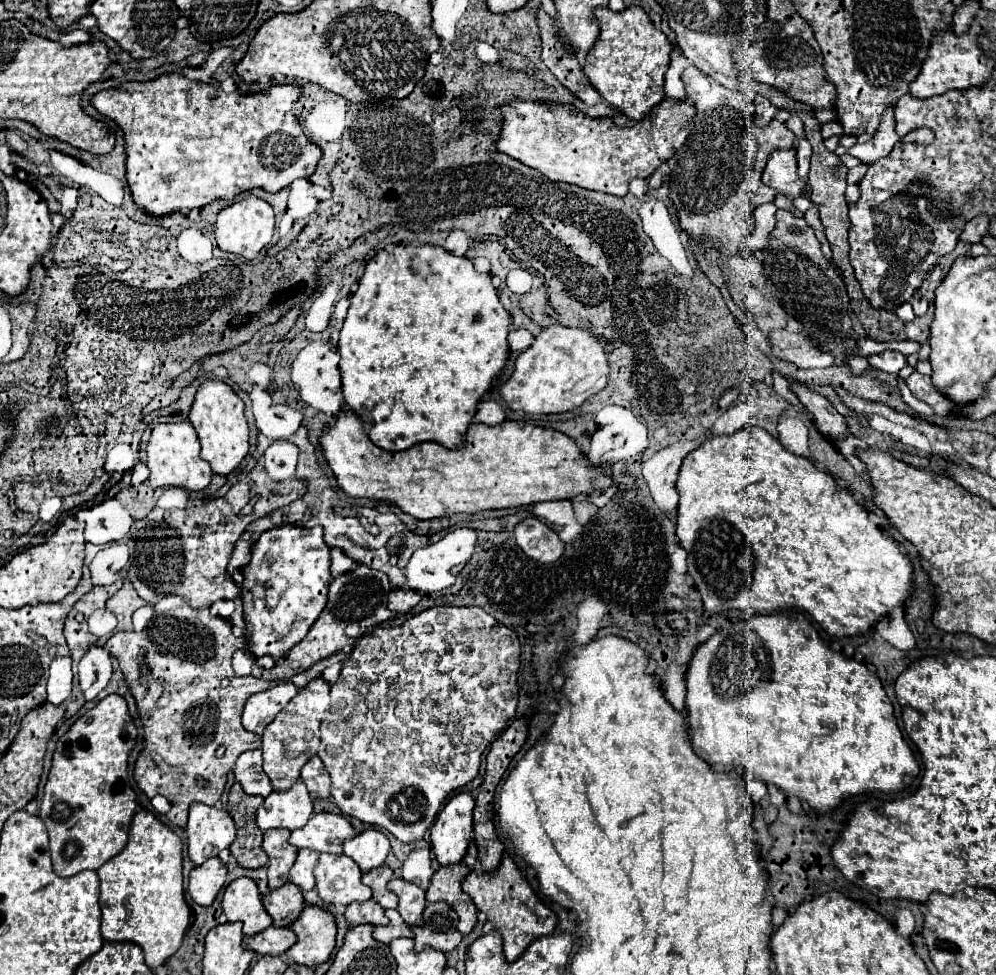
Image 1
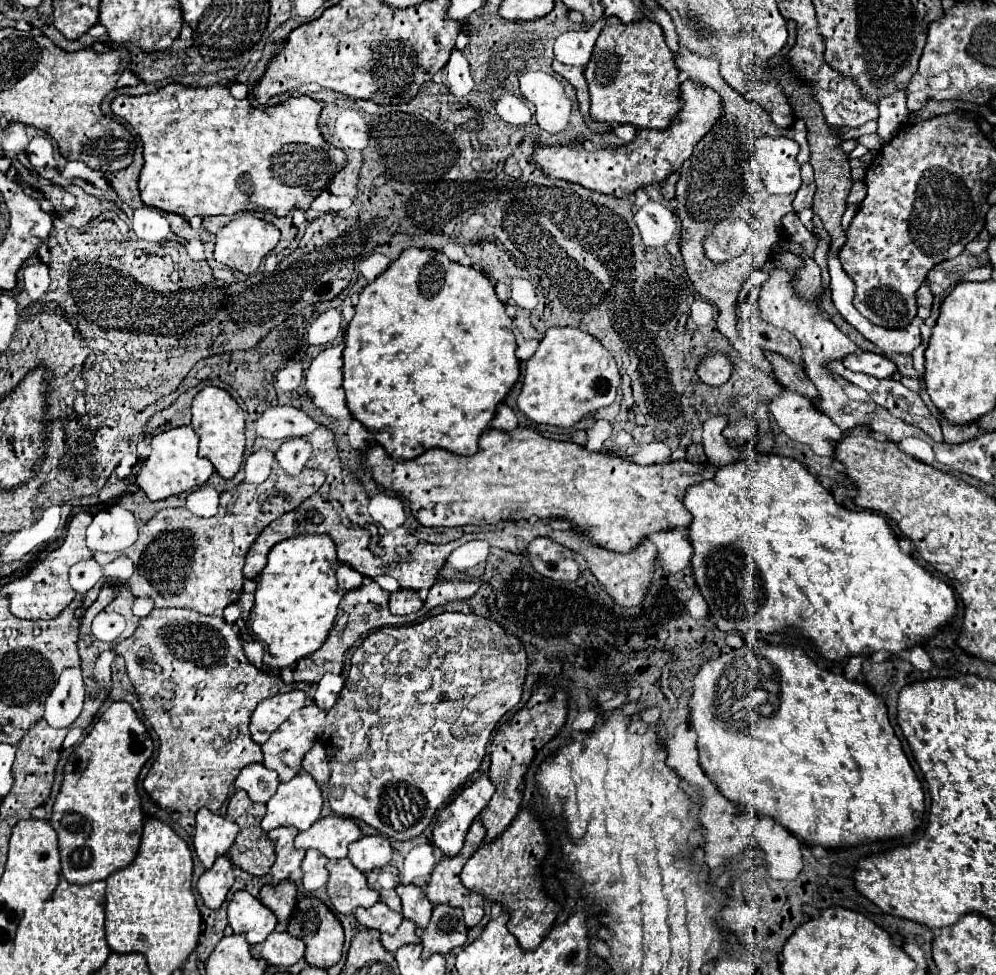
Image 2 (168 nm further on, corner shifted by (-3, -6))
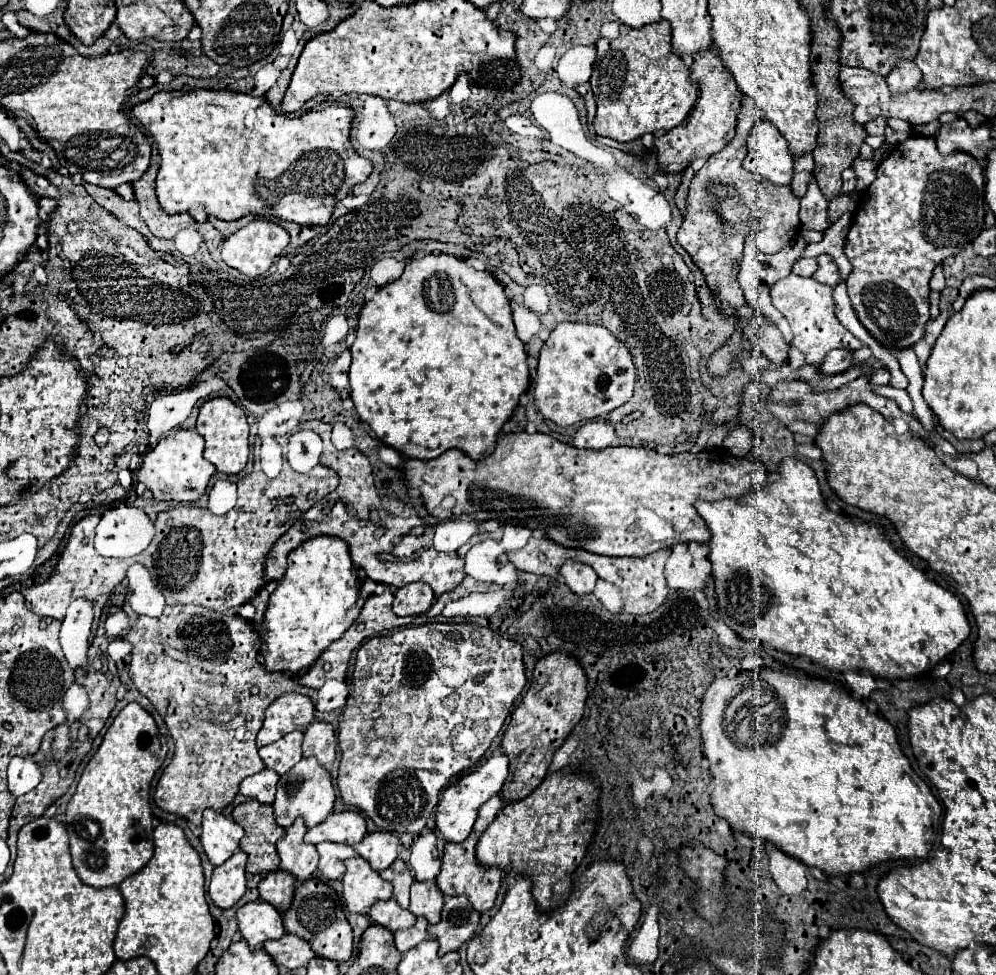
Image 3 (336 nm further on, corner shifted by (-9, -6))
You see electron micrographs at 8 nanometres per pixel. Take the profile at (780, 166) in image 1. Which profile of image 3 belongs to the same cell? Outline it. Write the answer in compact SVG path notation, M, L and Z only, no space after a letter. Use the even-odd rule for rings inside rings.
M760 119L750 133L748 139L748 155L744 159L744 167L748 171L754 171L762 177L766 177L774 185L790 185L794 177L794 155L788 149L788 141L782 137L782 133L766 119Z

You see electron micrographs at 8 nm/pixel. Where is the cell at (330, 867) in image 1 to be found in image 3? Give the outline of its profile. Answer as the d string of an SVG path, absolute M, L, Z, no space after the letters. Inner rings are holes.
M362 857L346 859L342 895L350 913L366 913L378 899L392 897L392 885L384 881Z

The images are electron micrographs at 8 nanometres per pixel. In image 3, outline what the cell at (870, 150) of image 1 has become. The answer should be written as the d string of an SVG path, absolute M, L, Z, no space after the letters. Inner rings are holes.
M898 63L898 67L894 67L894 71L886 77L892 95L904 95L908 91L914 91L920 79L922 73L918 71L916 63Z

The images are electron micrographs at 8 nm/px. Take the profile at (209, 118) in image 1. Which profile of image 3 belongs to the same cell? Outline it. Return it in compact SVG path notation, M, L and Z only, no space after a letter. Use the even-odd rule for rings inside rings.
M158 91L152 99L134 105L132 115L152 133L158 145L160 169L156 175L156 197L166 213L202 209L224 221L252 213L298 225L326 225L334 205L356 183L366 181L372 171L372 163L352 149L350 121L354 113L340 101L324 101L300 117L286 117L276 113L262 97L238 91Z

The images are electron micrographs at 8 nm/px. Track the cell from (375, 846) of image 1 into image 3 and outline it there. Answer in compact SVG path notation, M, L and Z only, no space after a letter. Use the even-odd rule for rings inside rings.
M376 831L366 835L360 843L356 843L354 851L362 859L366 859L374 871L382 871L382 869L388 869L396 861L398 845L400 841L394 833Z

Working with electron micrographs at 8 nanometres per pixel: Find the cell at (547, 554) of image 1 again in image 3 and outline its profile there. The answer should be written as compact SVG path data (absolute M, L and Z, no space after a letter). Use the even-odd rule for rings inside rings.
M566 559L558 567L558 579L564 581L574 593L584 595L584 593L592 593L594 591L594 583L596 583L598 577L594 575L594 571L592 571L590 565Z

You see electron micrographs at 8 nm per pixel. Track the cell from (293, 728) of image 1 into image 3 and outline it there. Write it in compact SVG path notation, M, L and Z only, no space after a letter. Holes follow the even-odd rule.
M304 731L288 733L282 739L264 745L260 749L260 757L264 759L268 769L274 769L278 775L284 775L302 759L302 739L304 739Z

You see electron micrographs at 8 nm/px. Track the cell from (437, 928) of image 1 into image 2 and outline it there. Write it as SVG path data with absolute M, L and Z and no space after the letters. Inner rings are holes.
M436 905L434 915L428 927L418 929L418 935L422 937L422 959L428 959L432 953L450 953L456 947L462 947L466 943L468 927L464 923L460 907L450 905Z

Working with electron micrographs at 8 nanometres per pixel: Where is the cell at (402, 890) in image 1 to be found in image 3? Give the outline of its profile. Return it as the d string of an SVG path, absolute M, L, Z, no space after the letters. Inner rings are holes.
M434 881L412 883L410 887L410 911L416 917L426 917L428 923L440 923L440 911L444 905L444 895L438 891Z

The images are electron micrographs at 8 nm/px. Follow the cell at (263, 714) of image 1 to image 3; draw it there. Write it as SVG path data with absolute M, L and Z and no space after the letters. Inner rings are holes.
M286 693L270 703L266 709L266 719L262 729L258 731L258 747L264 747L282 735L306 729L308 723L314 719L314 703L310 697L300 693Z

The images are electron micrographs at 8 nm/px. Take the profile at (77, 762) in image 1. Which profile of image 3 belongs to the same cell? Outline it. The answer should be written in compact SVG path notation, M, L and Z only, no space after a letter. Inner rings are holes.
M128 703L108 727L100 747L86 763L82 777L78 781L76 793L66 805L66 831L70 837L70 853L72 863L78 877L96 889L120 885L122 879L130 877L132 873L140 871L152 857L154 843L152 843L152 809L150 809L150 781L154 773L160 769L168 753L166 739L160 735L154 719L138 705Z

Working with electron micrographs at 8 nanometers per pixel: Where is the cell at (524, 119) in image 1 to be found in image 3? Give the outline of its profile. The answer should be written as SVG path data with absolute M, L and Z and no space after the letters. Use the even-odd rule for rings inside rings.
M716 49L706 51L706 55L698 55L698 59L694 59L694 65L690 69L690 81L698 87L698 101L692 113L680 127L670 129L666 135L656 139L658 167L662 173L682 173L694 159L710 157L734 139L736 113L740 109L742 93L738 91L730 71L724 67Z

